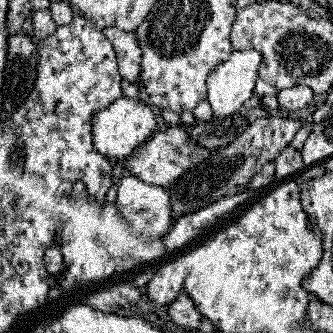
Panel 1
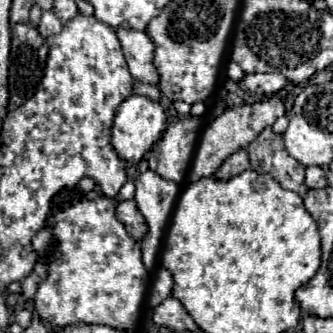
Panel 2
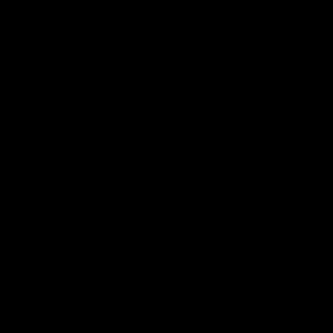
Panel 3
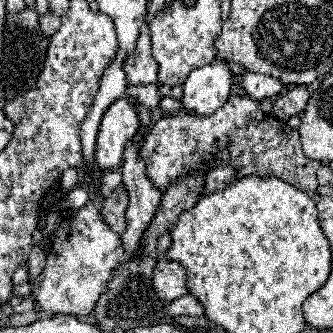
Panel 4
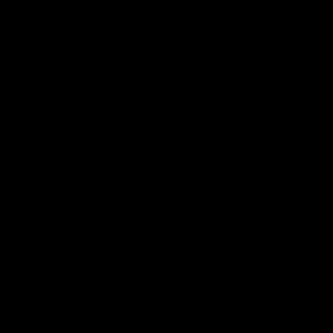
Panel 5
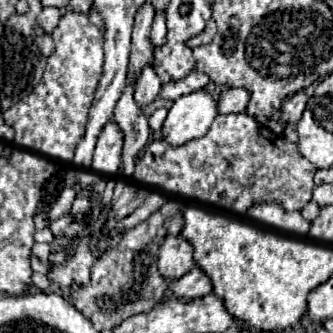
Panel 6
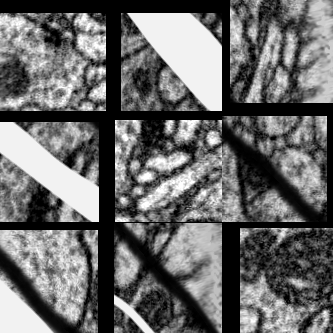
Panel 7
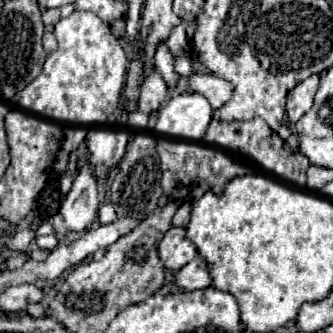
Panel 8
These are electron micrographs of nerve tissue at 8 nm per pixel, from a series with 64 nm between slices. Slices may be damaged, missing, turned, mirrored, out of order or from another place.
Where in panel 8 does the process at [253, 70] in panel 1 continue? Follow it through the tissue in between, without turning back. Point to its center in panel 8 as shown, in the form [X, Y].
[182, 123]

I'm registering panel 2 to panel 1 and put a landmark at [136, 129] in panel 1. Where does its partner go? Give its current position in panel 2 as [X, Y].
[150, 122]

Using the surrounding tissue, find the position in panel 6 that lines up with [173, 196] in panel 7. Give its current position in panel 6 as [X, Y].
[70, 259]

